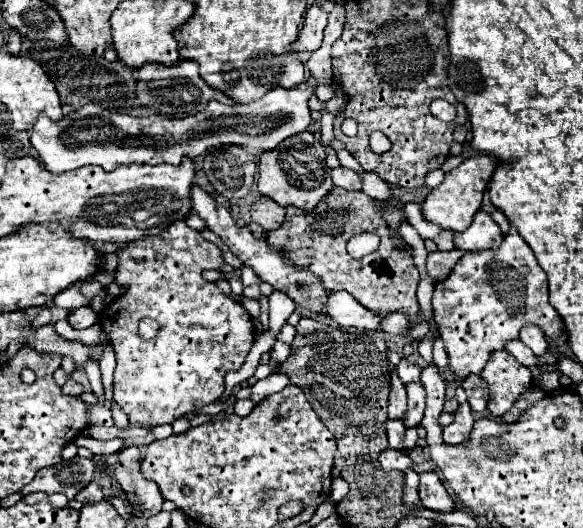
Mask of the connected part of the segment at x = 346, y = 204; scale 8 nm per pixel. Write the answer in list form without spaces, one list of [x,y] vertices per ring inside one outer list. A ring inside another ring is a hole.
[[[334,186],[328,196],[320,200],[320,204],[304,212],[302,208],[288,206],[286,220],[280,228],[266,234],[266,242],[280,250],[282,258],[296,268],[306,268],[314,272],[324,288],[328,290],[346,290],[350,292],[362,306],[378,316],[386,316],[390,312],[402,312],[408,318],[408,330],[404,336],[410,336],[410,330],[420,322],[420,306],[416,300],[416,286],[420,282],[418,268],[414,266],[412,254],[402,252],[390,242],[388,226],[382,220],[380,212],[382,204],[366,196],[364,192],[348,192],[340,186]],[[358,232],[374,232],[380,236],[380,246],[376,252],[356,260],[346,252],[346,244]]]

